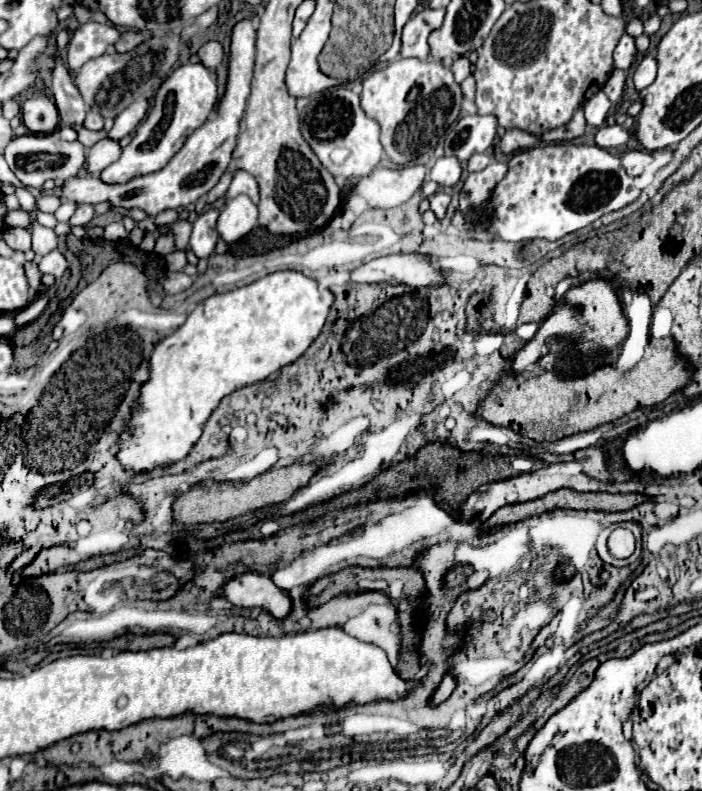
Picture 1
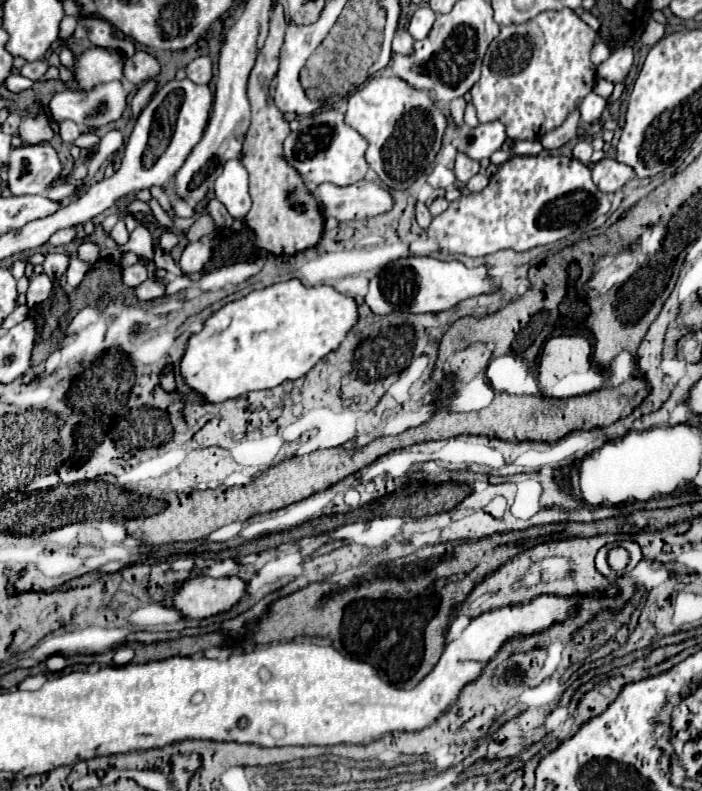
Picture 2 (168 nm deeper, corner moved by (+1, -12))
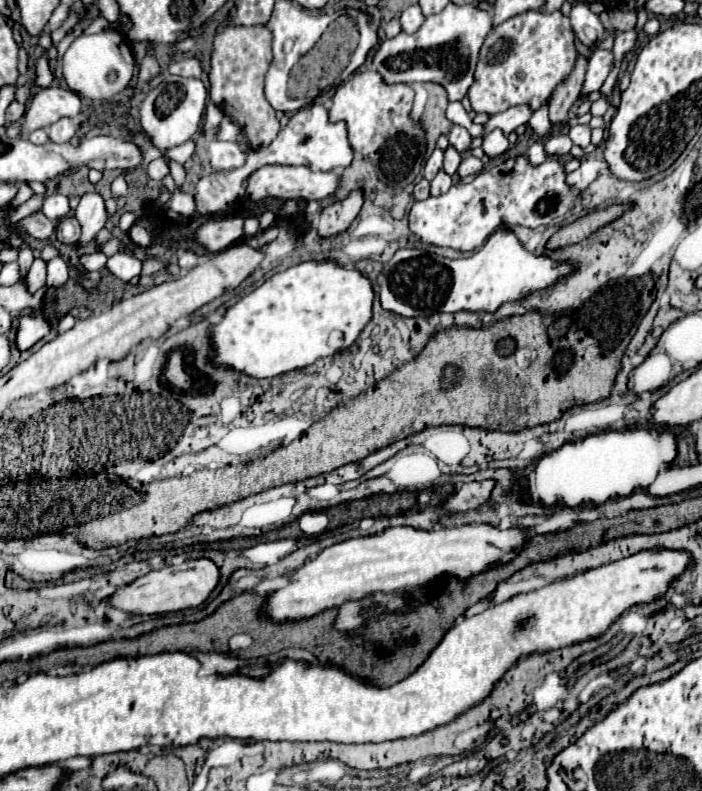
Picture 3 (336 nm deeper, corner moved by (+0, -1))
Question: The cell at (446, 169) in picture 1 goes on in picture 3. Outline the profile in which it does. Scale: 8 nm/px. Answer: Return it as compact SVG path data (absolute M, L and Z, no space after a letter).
M435 149L431 153L431 157L427 159L427 163L425 163L425 179L431 181L441 169L443 169L443 151L441 149Z

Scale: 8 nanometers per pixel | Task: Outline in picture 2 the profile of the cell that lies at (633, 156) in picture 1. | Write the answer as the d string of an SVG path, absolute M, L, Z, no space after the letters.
M604 158L592 166L592 182L602 192L616 192L622 188L624 182L628 182L632 176L632 168L626 164L616 162L614 158Z

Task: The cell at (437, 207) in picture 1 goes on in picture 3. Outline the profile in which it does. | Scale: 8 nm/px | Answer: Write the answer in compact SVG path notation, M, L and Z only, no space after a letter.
M439 171L435 175L435 179L431 181L431 195L441 195L441 193L447 193L453 185L453 177L449 177L445 171Z

